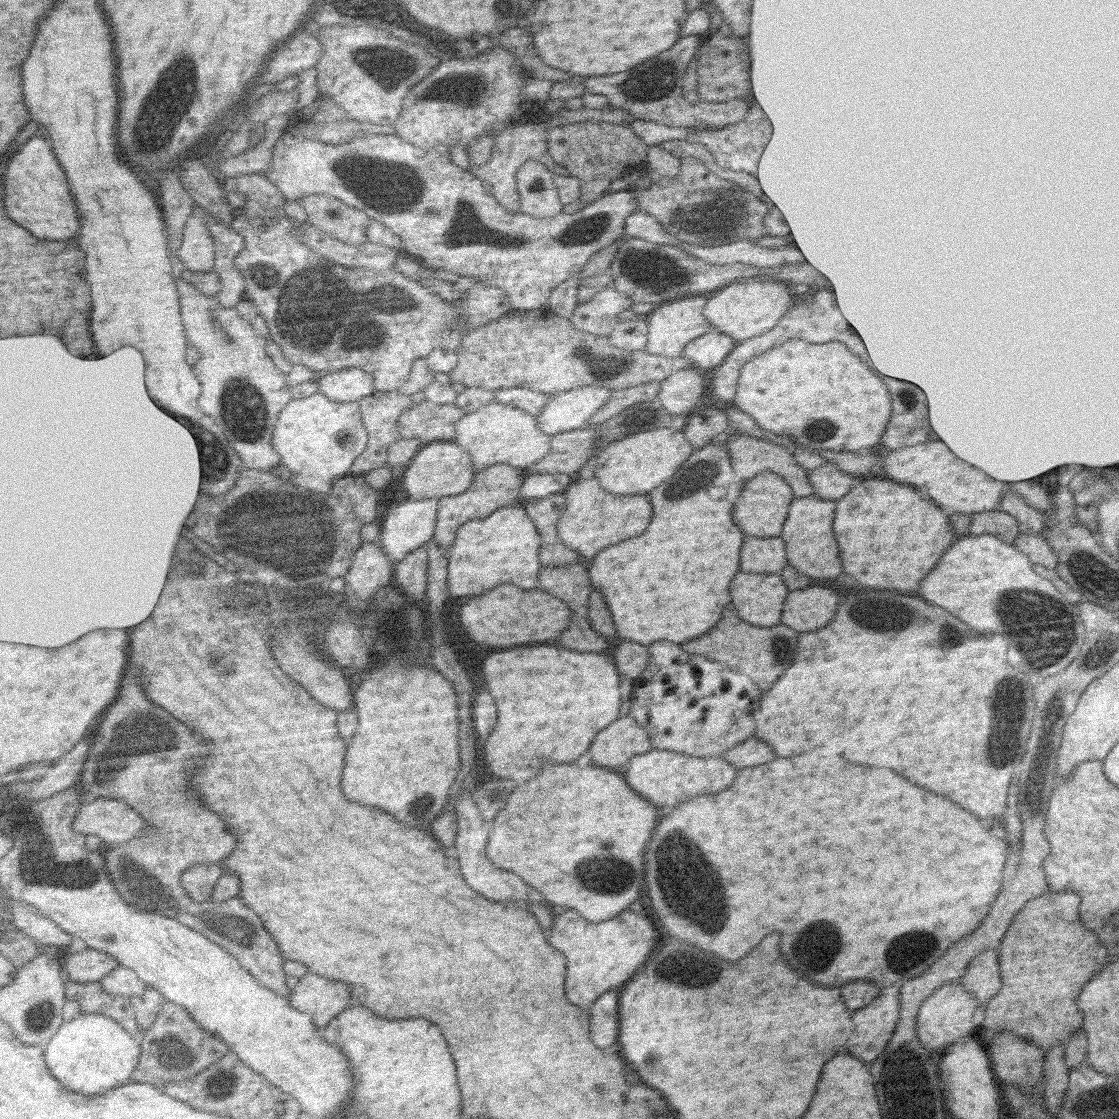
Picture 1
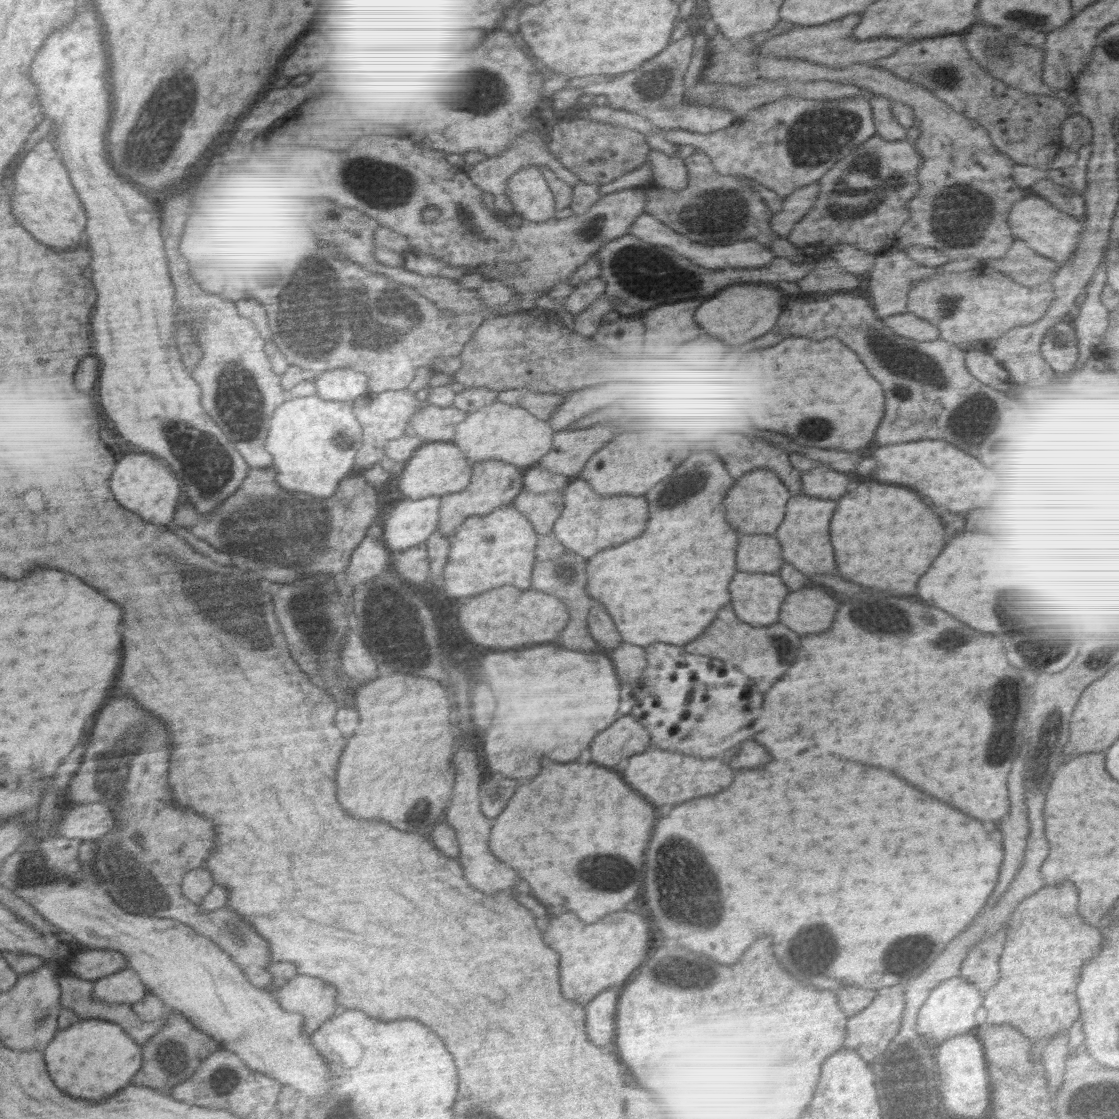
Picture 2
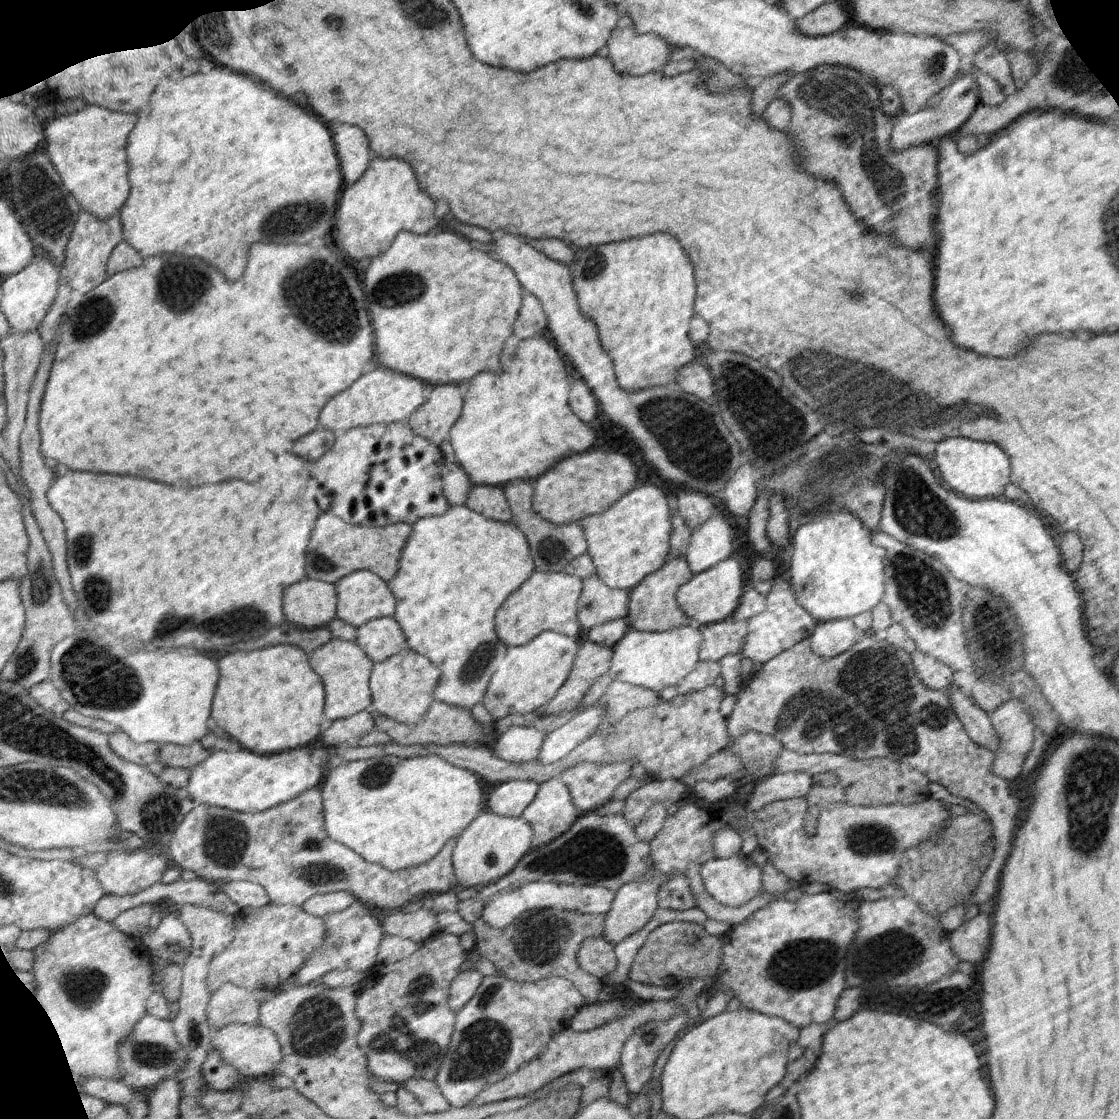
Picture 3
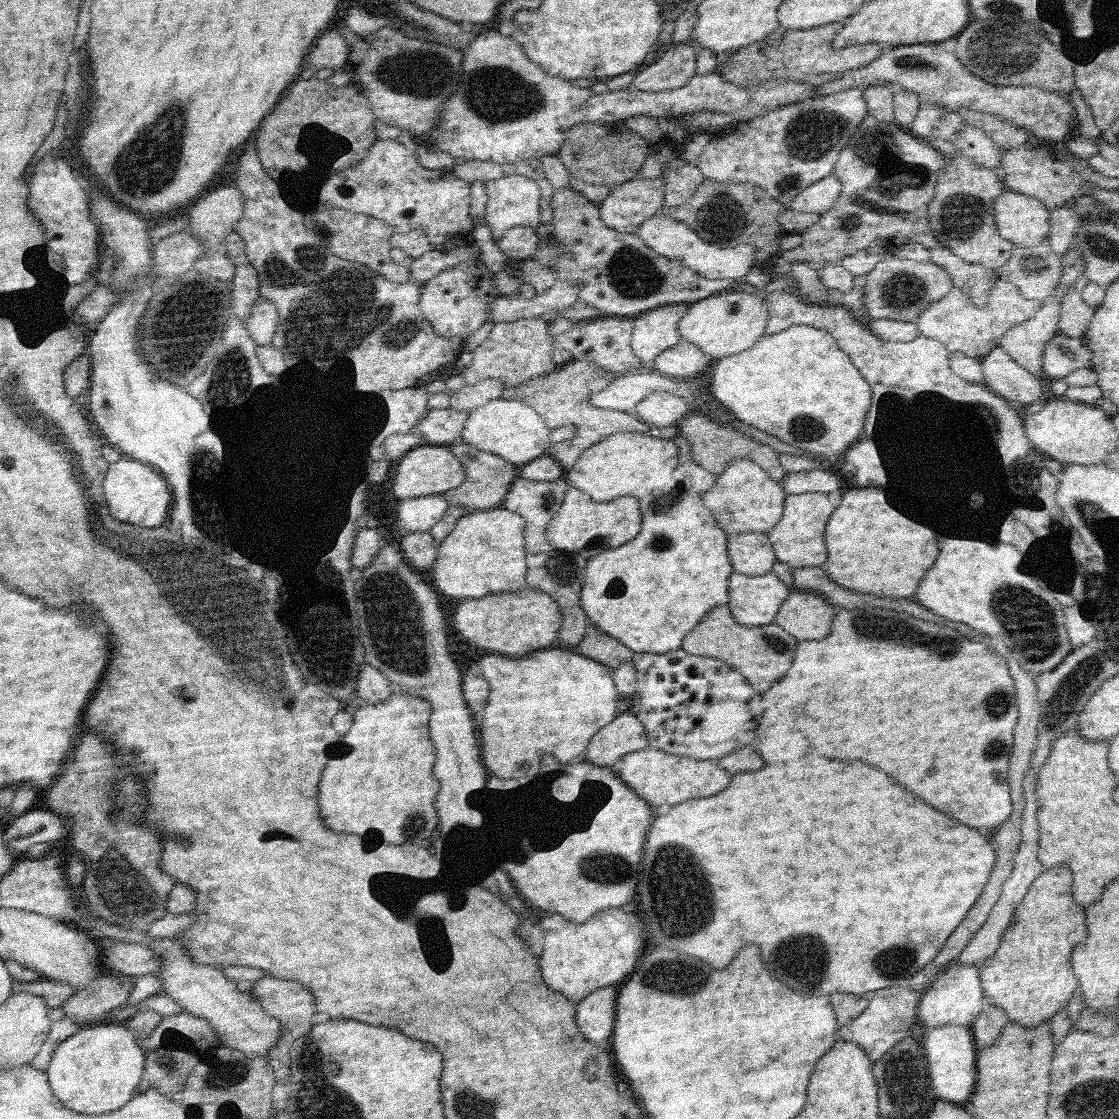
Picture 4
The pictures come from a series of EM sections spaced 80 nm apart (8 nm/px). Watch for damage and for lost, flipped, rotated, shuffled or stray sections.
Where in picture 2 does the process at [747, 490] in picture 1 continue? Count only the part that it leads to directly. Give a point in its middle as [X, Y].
[756, 506]

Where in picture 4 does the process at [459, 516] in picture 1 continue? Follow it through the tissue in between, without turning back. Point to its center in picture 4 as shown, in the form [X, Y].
[489, 477]

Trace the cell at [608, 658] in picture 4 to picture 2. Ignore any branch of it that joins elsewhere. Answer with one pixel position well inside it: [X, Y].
[603, 629]

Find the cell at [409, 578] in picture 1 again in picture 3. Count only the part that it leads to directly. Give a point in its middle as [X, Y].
[693, 507]

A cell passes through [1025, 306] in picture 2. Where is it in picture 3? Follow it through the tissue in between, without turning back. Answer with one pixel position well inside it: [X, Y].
[272, 942]

